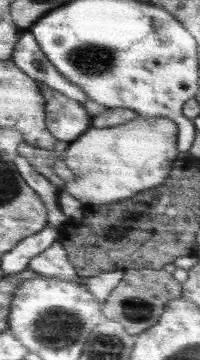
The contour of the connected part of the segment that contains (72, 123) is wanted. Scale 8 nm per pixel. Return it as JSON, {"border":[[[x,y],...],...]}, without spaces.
{"border":[[[39,80],[36,84],[46,99],[47,129],[59,141],[72,143],[91,127],[92,116],[86,112],[82,102],[72,100]]]}

